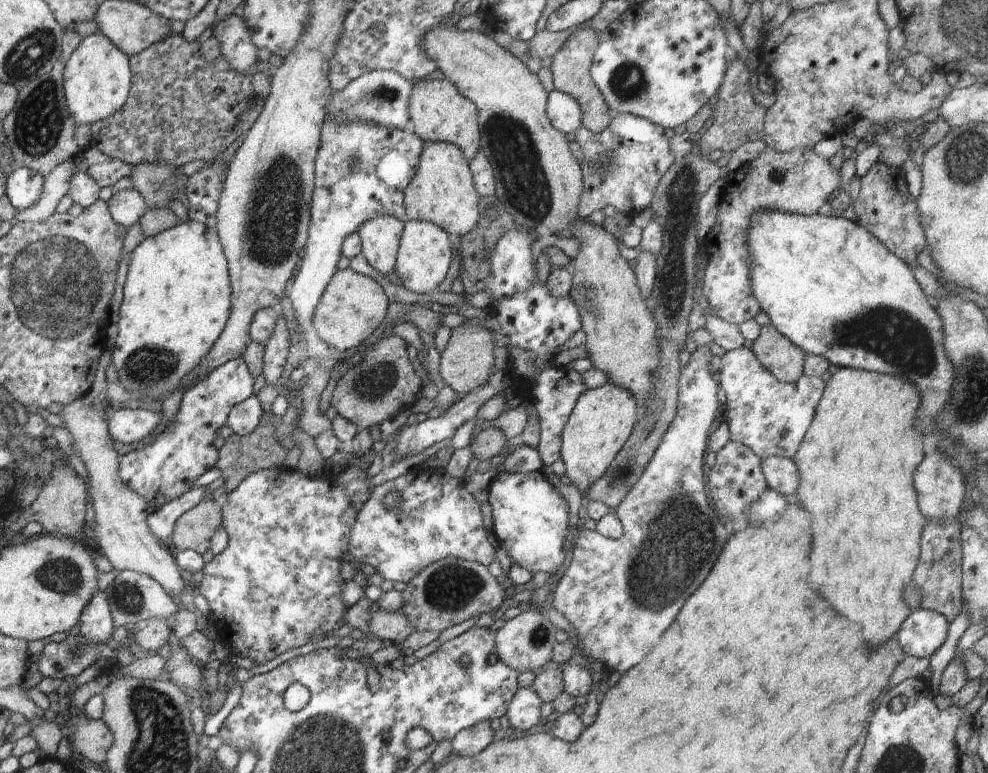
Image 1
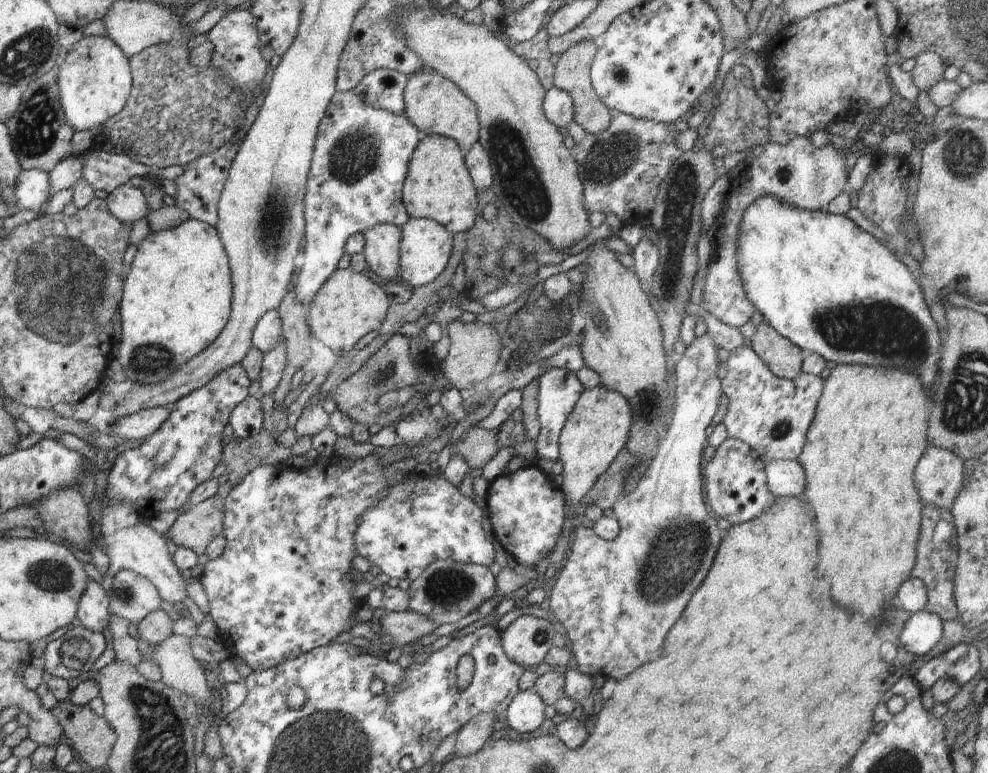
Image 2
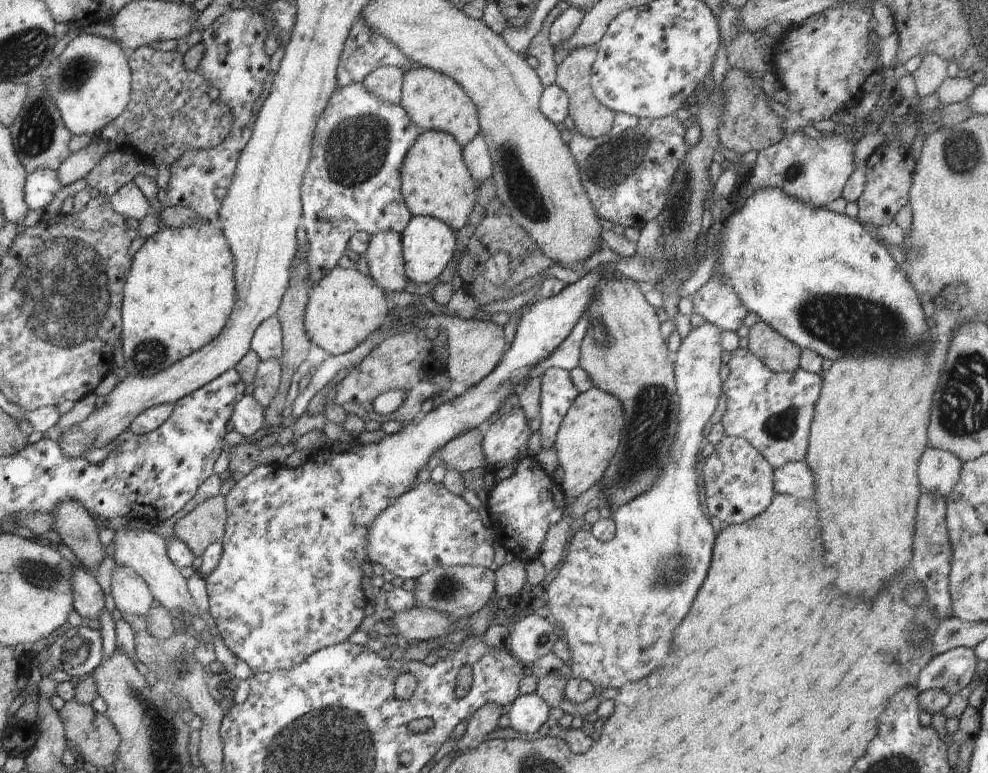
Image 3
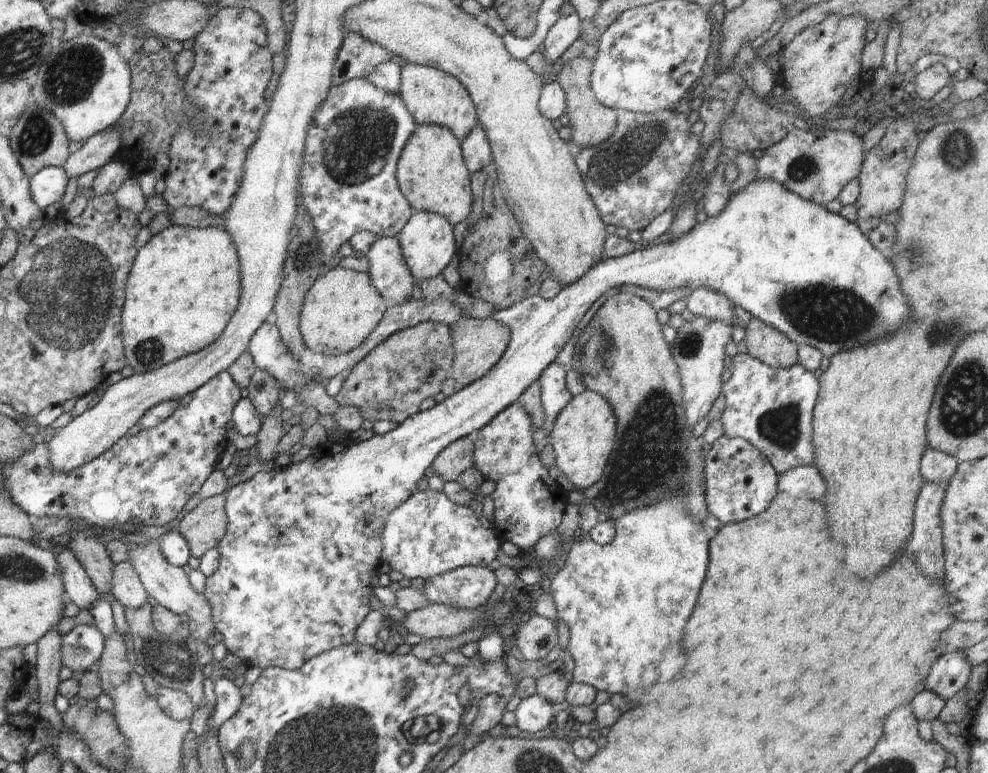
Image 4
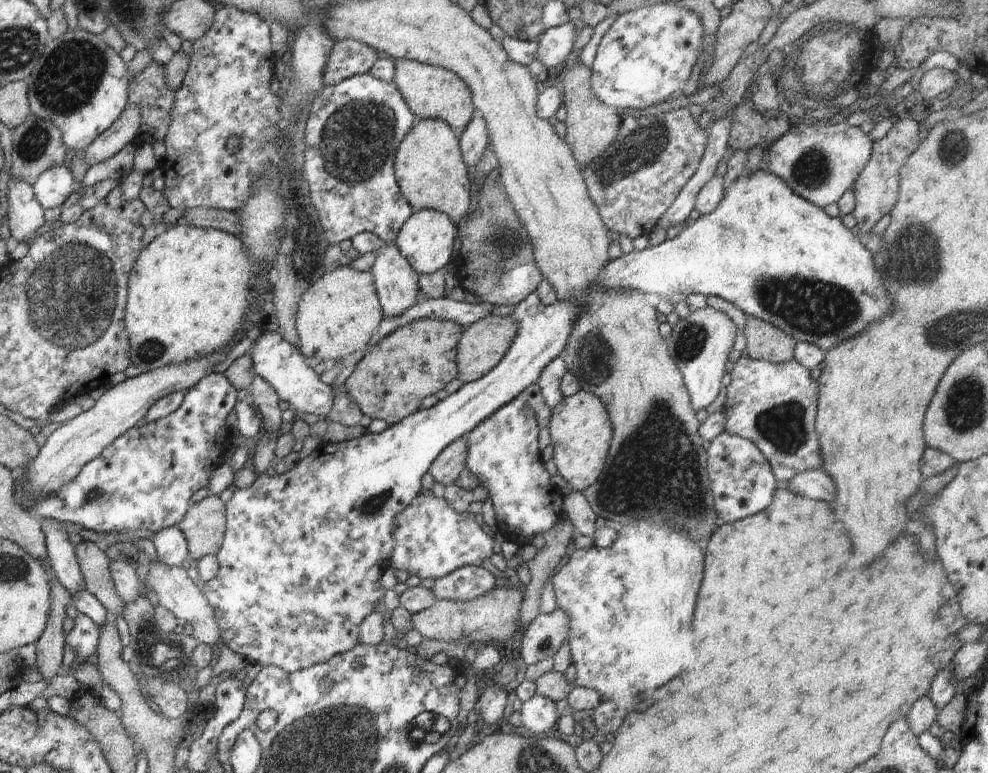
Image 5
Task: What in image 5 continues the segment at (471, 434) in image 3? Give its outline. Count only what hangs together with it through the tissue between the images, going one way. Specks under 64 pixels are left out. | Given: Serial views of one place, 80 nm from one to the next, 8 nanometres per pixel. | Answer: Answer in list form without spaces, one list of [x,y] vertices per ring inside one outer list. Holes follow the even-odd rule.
[[[466,437],[457,438],[449,444],[431,464],[427,482],[440,482],[442,486],[454,485],[458,475],[465,469]]]

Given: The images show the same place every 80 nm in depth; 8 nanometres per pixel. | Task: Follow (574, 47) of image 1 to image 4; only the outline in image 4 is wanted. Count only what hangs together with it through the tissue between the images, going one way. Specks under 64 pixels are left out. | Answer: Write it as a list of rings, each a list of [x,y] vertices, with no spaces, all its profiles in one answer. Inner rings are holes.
[[[583,54],[567,62],[562,71],[555,78],[563,88],[566,97],[566,110],[569,127],[571,128],[570,145],[574,150],[596,146],[605,140],[616,130],[617,114],[614,109],[608,108],[595,97],[591,87],[591,72],[593,61]]]

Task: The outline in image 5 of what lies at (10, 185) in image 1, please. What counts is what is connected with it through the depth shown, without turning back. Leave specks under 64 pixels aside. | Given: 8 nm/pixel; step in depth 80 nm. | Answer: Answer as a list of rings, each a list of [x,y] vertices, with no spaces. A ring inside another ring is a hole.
[[[64,165],[44,171],[33,184],[36,200],[43,209],[56,208],[64,204],[74,192],[85,188],[82,182],[74,180],[70,168]]]

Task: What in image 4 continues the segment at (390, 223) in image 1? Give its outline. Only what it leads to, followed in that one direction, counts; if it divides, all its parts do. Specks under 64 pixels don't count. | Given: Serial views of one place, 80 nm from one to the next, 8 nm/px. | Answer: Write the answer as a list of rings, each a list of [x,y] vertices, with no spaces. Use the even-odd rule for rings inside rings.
[[[379,237],[374,244],[371,244],[370,250],[364,255],[368,262],[366,272],[372,279],[374,288],[380,293],[382,298],[386,298],[390,304],[401,305],[409,300],[412,294],[412,288],[417,283],[410,272],[406,259],[397,237]]]

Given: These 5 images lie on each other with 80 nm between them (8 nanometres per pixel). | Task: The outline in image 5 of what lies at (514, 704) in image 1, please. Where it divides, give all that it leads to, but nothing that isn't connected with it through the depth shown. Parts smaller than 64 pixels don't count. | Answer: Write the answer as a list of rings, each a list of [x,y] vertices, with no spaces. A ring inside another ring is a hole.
[[[538,694],[523,702],[519,711],[521,726],[525,726],[535,734],[550,730],[562,716],[556,709],[555,700]]]

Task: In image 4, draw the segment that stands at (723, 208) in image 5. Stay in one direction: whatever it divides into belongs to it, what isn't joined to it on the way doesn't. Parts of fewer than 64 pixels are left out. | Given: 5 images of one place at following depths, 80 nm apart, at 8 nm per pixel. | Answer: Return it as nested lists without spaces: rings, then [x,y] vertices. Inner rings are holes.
[[[754,179],[747,186],[735,193],[731,193],[728,204],[720,214],[712,218],[707,217],[705,221],[696,223],[696,226],[691,228],[688,233],[674,240],[661,242],[658,245],[644,246],[642,249],[629,252],[621,257],[602,258],[580,280],[577,280],[574,284],[562,286],[562,290],[550,300],[537,294],[522,298],[507,309],[496,309],[492,317],[497,321],[503,321],[511,330],[511,339],[508,343],[507,351],[504,352],[502,358],[486,376],[466,385],[461,390],[446,397],[444,401],[436,403],[433,408],[418,411],[414,416],[404,420],[404,422],[401,422],[386,434],[375,434],[365,441],[348,439],[330,442],[324,446],[320,445],[313,449],[310,456],[299,463],[290,464],[282,470],[274,468],[269,472],[259,471],[252,479],[230,487],[228,495],[225,496],[227,531],[224,538],[218,543],[220,562],[216,572],[212,576],[206,577],[205,588],[202,593],[209,602],[214,628],[218,635],[223,638],[220,646],[238,656],[241,662],[248,667],[258,666],[263,670],[268,667],[280,667],[293,671],[304,666],[304,663],[312,657],[354,643],[356,629],[362,624],[368,612],[371,611],[372,574],[376,571],[378,576],[378,568],[382,565],[382,562],[380,562],[381,550],[383,549],[381,532],[388,515],[418,491],[418,482],[430,474],[434,459],[449,444],[461,438],[474,435],[477,430],[488,424],[504,408],[516,402],[518,397],[534,381],[539,380],[542,371],[557,359],[557,354],[564,348],[565,344],[568,344],[573,332],[577,329],[580,321],[595,300],[598,300],[606,290],[617,286],[626,286],[626,284],[634,284],[634,286],[656,290],[657,292],[677,288],[691,288],[691,291],[694,289],[710,289],[719,292],[728,298],[730,302],[733,302],[734,306],[744,308],[746,312],[750,312],[752,317],[756,317],[758,320],[762,320],[763,323],[773,326],[778,332],[785,334],[797,345],[813,346],[820,350],[823,356],[829,358],[836,352],[862,346],[864,342],[870,342],[874,338],[880,338],[880,336],[892,332],[902,320],[908,318],[908,312],[910,312],[910,308],[906,304],[906,297],[899,288],[899,280],[895,275],[893,264],[870,243],[868,236],[859,229],[855,222],[850,223],[840,214],[829,212],[826,207],[803,199],[779,182],[770,179]]]

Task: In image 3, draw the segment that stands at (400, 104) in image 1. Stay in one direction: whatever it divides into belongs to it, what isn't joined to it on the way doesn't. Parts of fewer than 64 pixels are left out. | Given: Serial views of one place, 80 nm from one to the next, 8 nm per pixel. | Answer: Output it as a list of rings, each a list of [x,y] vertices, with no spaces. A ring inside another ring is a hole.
[[[381,66],[368,74],[362,83],[373,95],[389,103],[399,103],[403,73],[404,71],[395,66]]]

